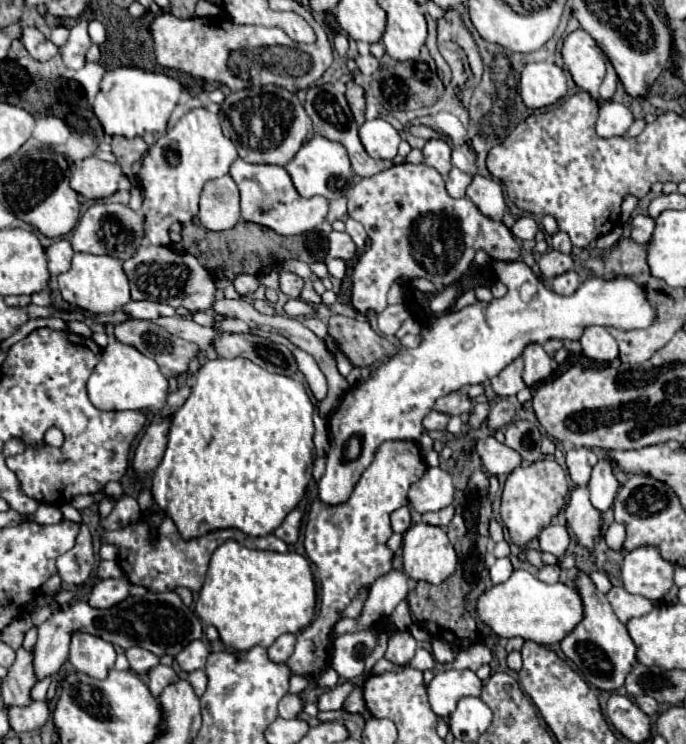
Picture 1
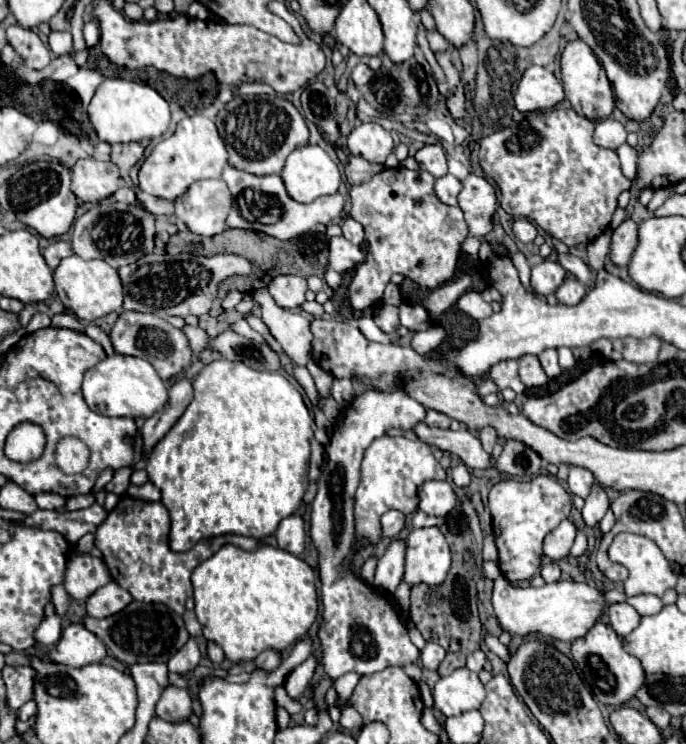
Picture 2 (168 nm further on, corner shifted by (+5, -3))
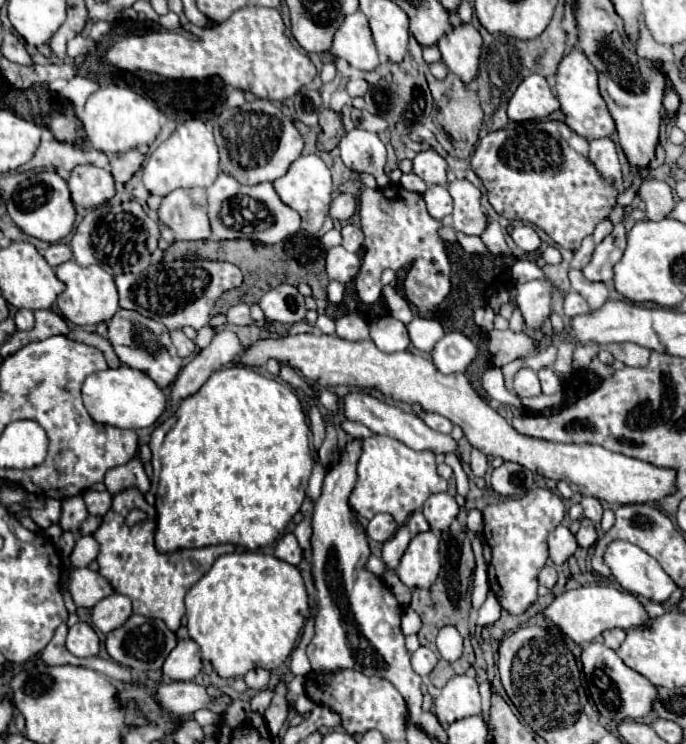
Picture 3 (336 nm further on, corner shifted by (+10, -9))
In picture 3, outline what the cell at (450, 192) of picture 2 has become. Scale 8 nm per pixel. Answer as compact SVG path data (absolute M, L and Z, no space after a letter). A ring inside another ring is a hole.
M430 186L422 196L428 206L430 216L442 220L452 214L452 198L450 198L446 186Z

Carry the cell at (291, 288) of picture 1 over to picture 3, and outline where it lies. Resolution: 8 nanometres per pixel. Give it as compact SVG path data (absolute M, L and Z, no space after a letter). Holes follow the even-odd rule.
M280 284L276 288L270 288L260 298L260 308L266 314L266 320L272 320L272 322L294 324L304 320L306 316L304 296L298 292L296 286L290 286L290 284Z

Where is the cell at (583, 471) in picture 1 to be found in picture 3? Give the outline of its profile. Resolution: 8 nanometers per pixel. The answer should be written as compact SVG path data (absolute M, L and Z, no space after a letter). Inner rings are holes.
M582 496L580 504L584 508L584 516L590 518L596 524L596 528L600 528L598 524L600 524L600 518L602 518L602 512L604 512L600 500L598 498L592 498L592 496Z

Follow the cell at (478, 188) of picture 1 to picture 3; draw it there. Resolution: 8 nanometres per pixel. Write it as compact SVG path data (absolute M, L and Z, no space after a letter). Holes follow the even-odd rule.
M454 180L446 188L454 198L452 228L466 236L482 236L488 226L482 210L482 192L468 180Z

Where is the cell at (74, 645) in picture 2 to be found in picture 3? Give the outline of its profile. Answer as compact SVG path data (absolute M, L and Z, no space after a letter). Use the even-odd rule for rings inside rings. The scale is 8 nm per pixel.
M78 622L68 630L66 648L70 654L78 658L90 658L90 656L98 656L100 640L86 622Z

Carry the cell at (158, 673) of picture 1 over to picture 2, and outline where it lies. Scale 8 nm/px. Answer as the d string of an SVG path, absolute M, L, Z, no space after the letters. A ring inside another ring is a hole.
M167 686L161 694L161 700L157 702L157 716L169 722L177 720L189 720L193 708L191 708L191 696L177 688L177 686Z

